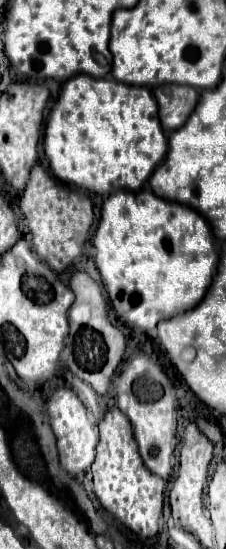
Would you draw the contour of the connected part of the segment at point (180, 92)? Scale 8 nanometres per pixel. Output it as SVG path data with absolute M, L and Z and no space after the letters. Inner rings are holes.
M158 85L154 91L160 109L160 125L166 133L182 127L198 103L198 91L188 85Z

